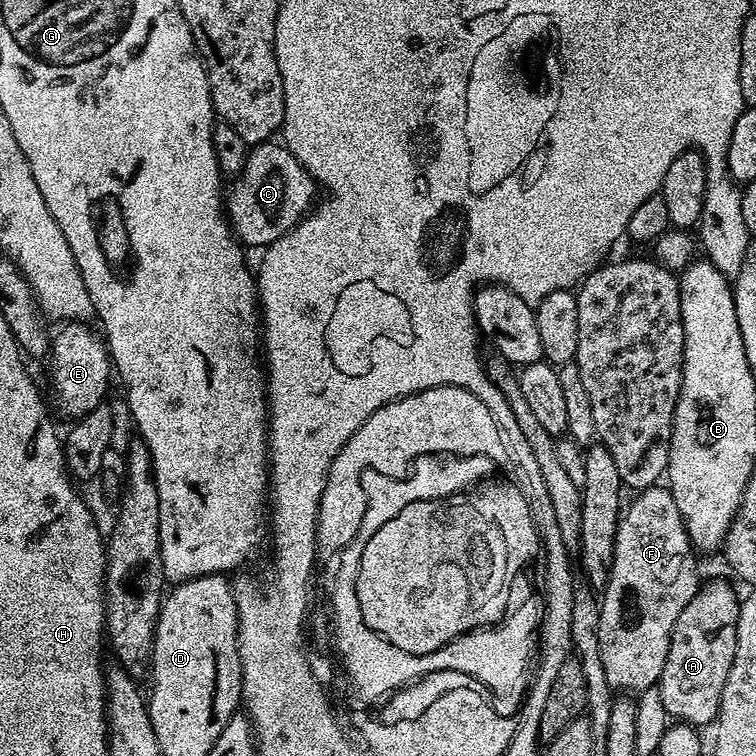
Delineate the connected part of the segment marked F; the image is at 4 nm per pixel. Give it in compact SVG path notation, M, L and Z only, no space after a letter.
M660 484L641 489L638 498L621 515L616 528L615 550L607 586L600 596L598 644L607 682L614 690L644 690L655 687L669 653L674 623L700 588L697 555L674 503L671 489Z

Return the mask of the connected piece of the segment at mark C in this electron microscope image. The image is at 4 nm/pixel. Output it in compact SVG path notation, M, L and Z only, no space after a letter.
M280 142L255 145L249 151L244 169L229 184L232 185L229 188L227 185L226 188L228 223L241 245L257 250L278 242L278 238L286 235L295 224L299 224L313 211L316 192L318 193L318 185L307 168Z

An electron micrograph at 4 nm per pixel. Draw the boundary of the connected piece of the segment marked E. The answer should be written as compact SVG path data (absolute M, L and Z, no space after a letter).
M68 322L60 333L50 340L50 355L47 357L48 380L52 383L52 392L56 395L56 404L64 416L79 418L90 414L99 404L105 403L108 392L108 379L113 379L114 365L108 355L108 349L97 329L84 328L83 323Z

